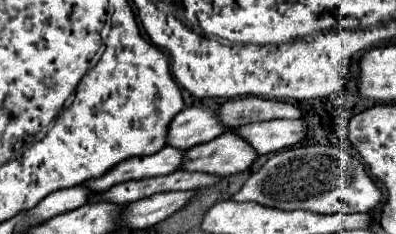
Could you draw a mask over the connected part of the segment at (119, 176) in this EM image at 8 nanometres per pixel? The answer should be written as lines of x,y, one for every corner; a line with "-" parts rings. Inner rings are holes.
164,147
150,157
130,157
128,161
122,161
116,167
112,167
108,173
104,173
104,177
88,179
82,185
90,191
104,191
124,181
174,173
178,171
176,165
180,165
180,149

